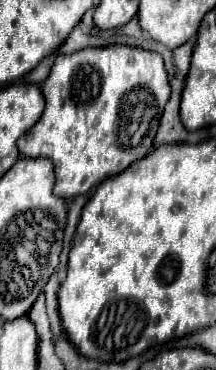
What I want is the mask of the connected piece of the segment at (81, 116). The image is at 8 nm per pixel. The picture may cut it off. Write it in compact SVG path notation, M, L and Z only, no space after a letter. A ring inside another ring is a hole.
M111 45L57 57L55 67L51 67L49 77L43 83L43 95L45 111L35 127L17 139L17 147L23 157L49 159L55 169L53 195L61 199L73 199L77 195L89 193L105 177L119 175L131 163L149 153L163 107L169 99L169 83L161 55L141 47Z

